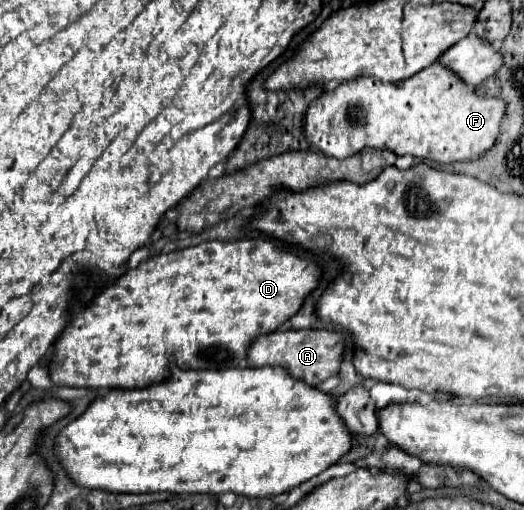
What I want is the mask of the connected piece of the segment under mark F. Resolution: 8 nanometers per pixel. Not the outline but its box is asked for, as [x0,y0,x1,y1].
[307,33,507,165]

